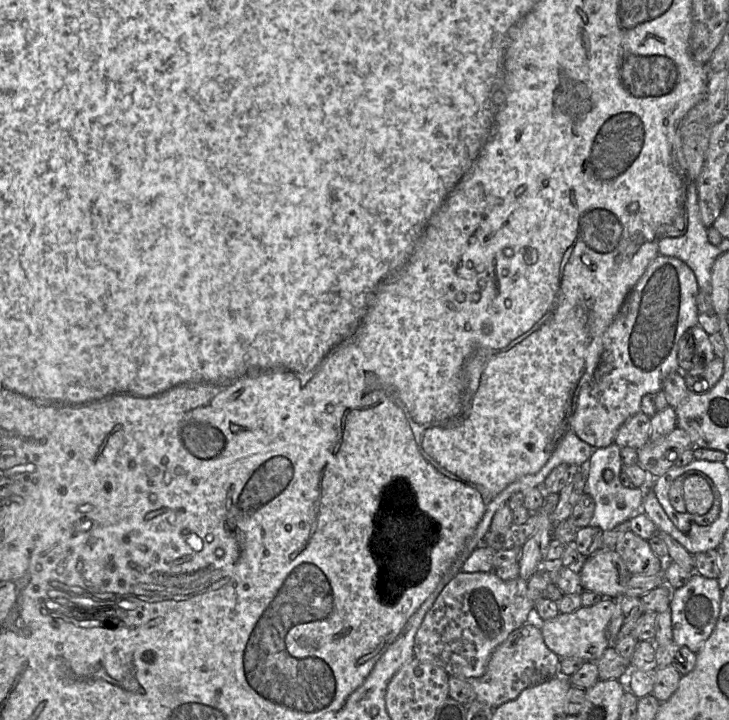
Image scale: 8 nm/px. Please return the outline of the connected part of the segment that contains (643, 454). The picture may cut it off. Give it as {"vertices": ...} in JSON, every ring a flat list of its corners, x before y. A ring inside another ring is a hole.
{"vertices":[[676,427,661,439,647,442,637,450,638,465,649,475,659,477,675,466,678,457,685,451,697,449,688,433]]}

